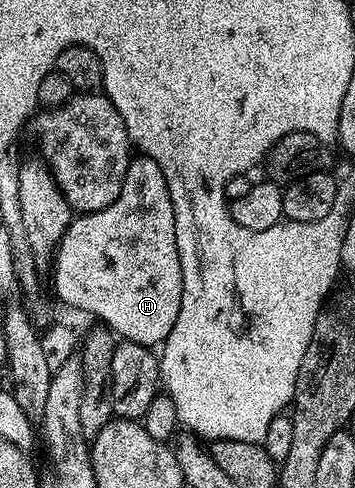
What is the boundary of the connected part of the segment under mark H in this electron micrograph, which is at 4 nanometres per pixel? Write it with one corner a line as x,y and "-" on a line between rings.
146,156
132,157
125,172
125,184
121,184
121,196
117,196
109,208
72,217
55,253
54,274
55,294
64,307
91,312
112,334
128,342
155,348
167,341
169,332
173,332
173,324
177,324
183,277
173,220
173,200
169,200
169,188
161,176
157,160

